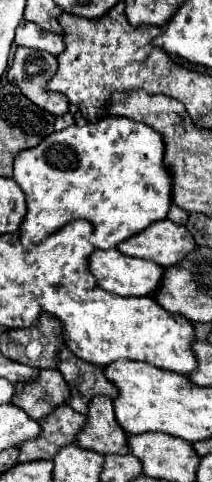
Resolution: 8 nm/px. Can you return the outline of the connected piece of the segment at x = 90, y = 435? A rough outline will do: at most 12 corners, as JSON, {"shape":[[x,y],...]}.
{"shape":[[108,396],[90,402],[76,444],[98,454],[128,454],[128,434]]}

